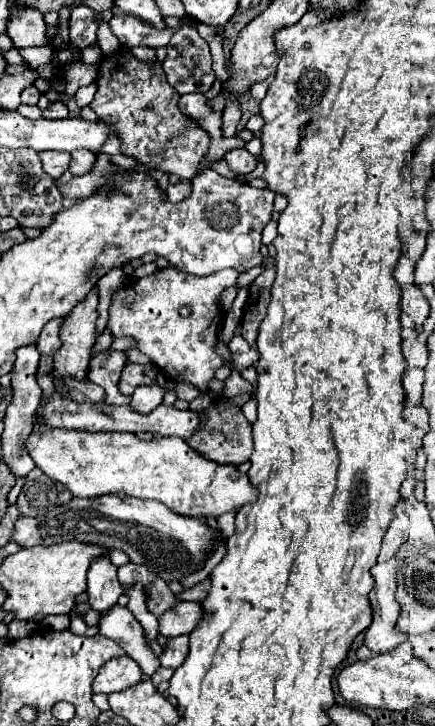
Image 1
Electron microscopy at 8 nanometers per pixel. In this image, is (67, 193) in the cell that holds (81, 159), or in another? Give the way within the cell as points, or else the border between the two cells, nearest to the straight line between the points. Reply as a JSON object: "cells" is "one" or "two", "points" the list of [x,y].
{"cells":"two","points":[[74,176],[81,176],[88,173],[92,169],[92,166],[94,166],[94,162],[96,162],[97,160],[97,155]]}

